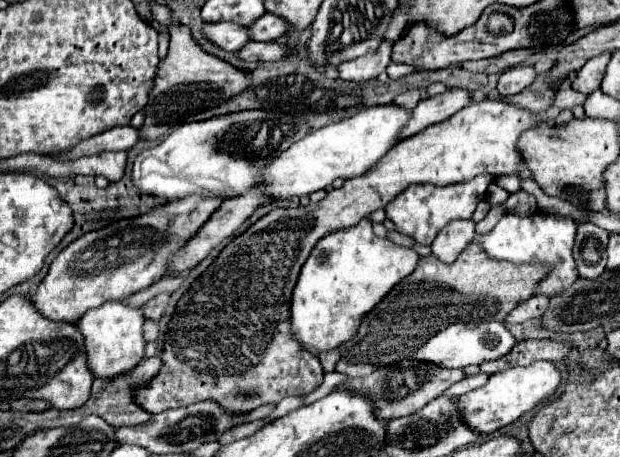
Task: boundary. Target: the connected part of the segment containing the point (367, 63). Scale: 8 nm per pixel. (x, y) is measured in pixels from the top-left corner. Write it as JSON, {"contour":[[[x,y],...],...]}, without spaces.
{"contour":[[[383,43],[383,47],[379,47],[369,55],[341,63],[337,71],[339,79],[343,81],[369,81],[377,79],[377,75],[385,71],[389,63],[391,63],[391,43]]]}

